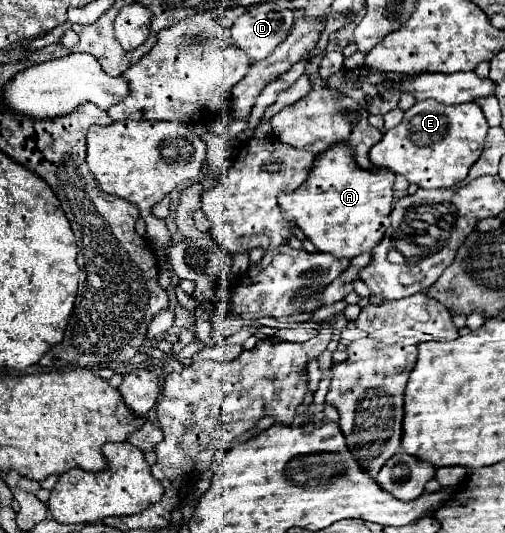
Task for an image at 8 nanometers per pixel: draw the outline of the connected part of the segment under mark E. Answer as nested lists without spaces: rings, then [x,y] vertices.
[[[426,99],[416,101],[398,127],[384,133],[384,137],[370,149],[370,161],[376,167],[388,167],[400,173],[408,183],[416,183],[422,189],[452,187],[456,181],[468,175],[468,169],[482,153],[488,123],[478,103],[442,105]]]

